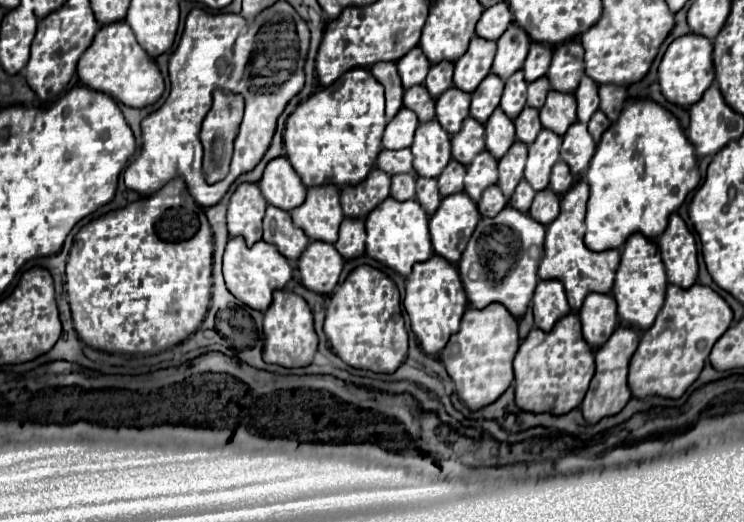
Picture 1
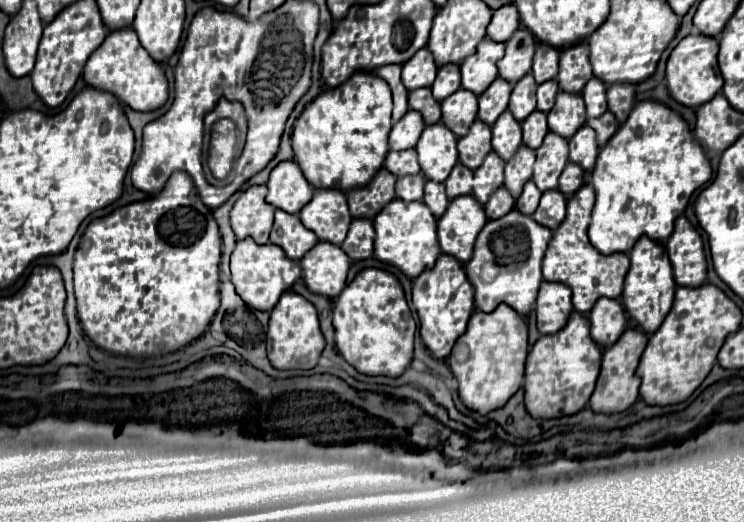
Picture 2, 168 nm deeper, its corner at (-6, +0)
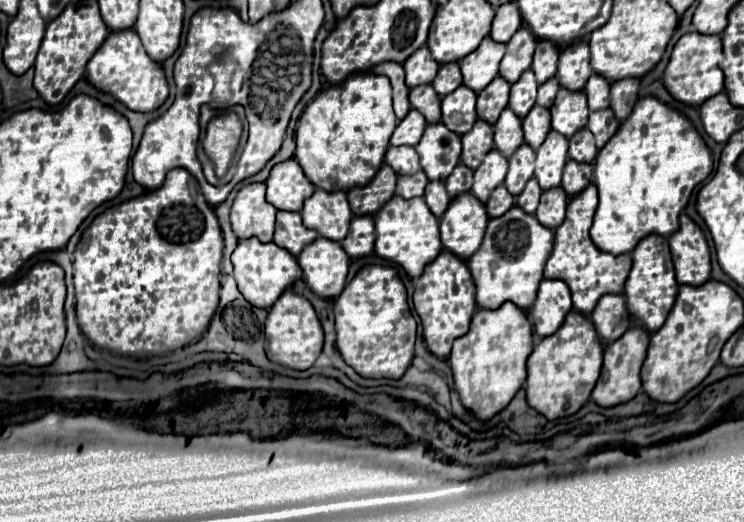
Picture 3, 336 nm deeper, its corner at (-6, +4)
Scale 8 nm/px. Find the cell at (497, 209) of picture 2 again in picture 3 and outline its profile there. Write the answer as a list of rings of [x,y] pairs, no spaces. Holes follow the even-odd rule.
[[[500,185],[500,187],[496,187],[496,189],[492,191],[492,195],[490,195],[488,203],[486,203],[486,211],[488,211],[490,217],[500,217],[500,215],[504,215],[512,205],[514,205],[514,197],[508,193],[508,189],[506,189],[504,185]]]

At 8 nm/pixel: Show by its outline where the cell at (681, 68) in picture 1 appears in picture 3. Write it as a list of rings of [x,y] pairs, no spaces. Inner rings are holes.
[[[686,33],[678,39],[672,49],[670,63],[664,71],[664,85],[668,93],[686,105],[702,105],[706,99],[714,97],[724,89],[724,73],[718,69],[722,61],[722,41],[718,35],[702,35],[702,33]]]

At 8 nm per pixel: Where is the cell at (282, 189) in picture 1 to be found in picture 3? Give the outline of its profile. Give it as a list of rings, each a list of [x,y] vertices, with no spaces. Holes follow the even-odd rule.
[[[294,157],[282,161],[280,165],[274,165],[266,185],[266,201],[282,211],[302,211],[304,201],[316,189]]]

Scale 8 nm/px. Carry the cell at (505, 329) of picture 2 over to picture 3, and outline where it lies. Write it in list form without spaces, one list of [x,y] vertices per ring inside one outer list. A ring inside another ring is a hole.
[[[510,301],[494,311],[478,309],[472,317],[470,331],[454,341],[450,353],[450,367],[462,405],[474,411],[480,421],[502,411],[526,381],[526,359],[530,353],[532,325],[522,309]]]

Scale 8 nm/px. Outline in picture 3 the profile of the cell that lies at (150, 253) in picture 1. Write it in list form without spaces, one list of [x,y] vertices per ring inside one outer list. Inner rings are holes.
[[[172,169],[160,189],[100,213],[82,233],[74,251],[76,317],[82,333],[96,347],[122,356],[159,356],[198,341],[208,329],[219,305],[218,289],[228,275],[222,273],[224,239],[214,209],[196,203],[190,183],[186,169]]]

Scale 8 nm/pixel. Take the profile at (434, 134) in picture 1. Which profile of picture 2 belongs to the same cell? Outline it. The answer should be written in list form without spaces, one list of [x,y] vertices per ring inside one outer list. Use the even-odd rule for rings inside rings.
[[[428,125],[424,133],[420,135],[420,141],[416,145],[418,151],[418,163],[422,167],[422,173],[430,181],[446,181],[452,167],[458,161],[458,149],[456,149],[456,135],[444,125]]]

